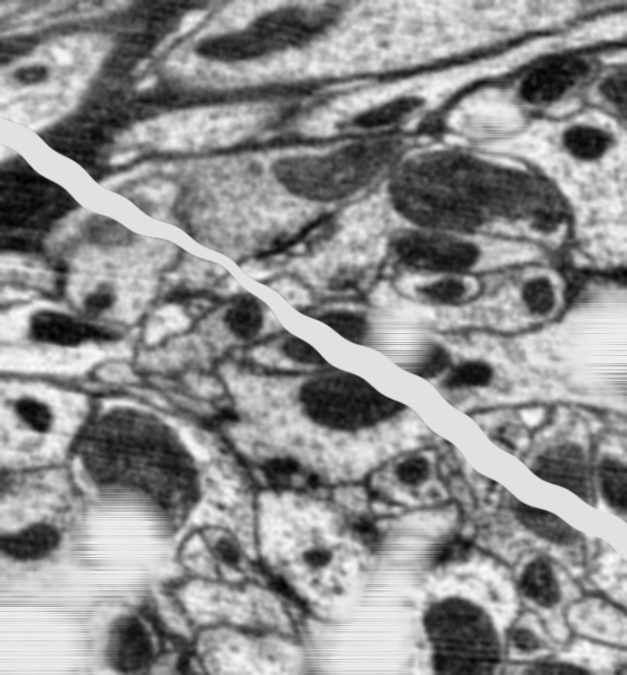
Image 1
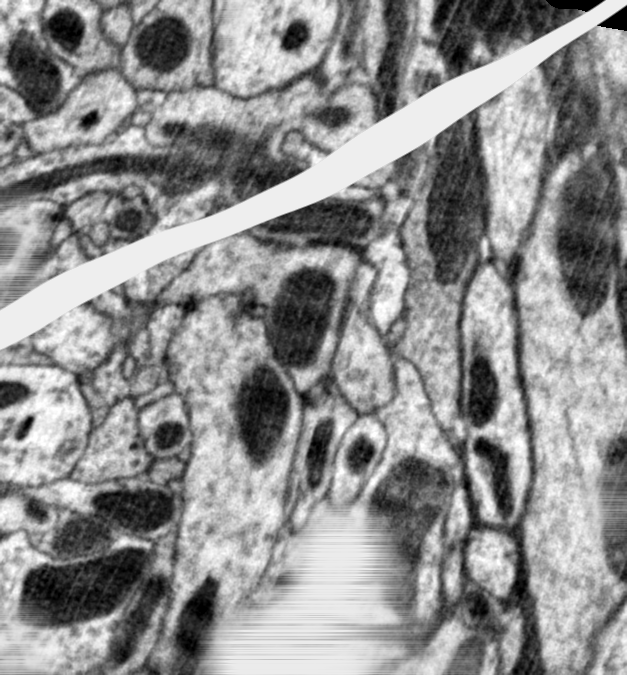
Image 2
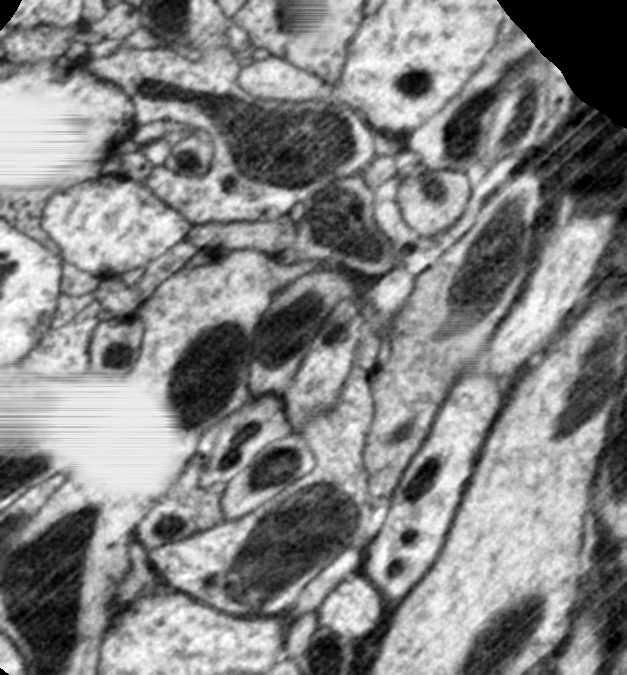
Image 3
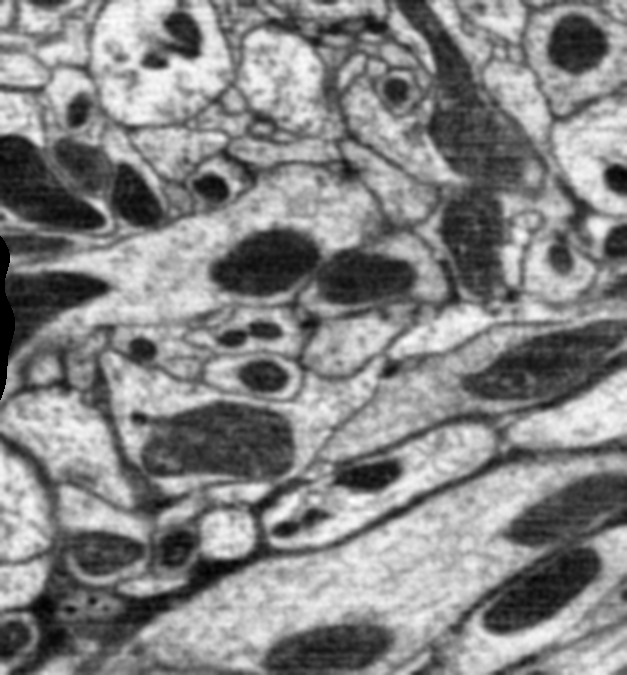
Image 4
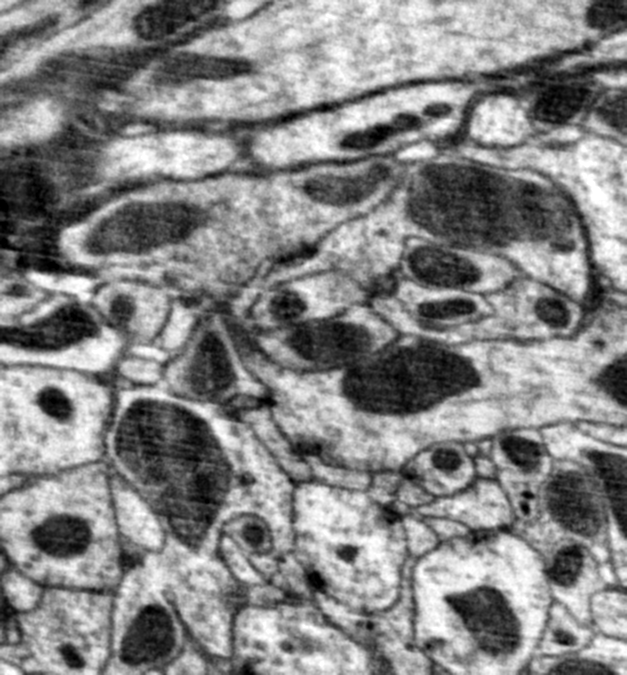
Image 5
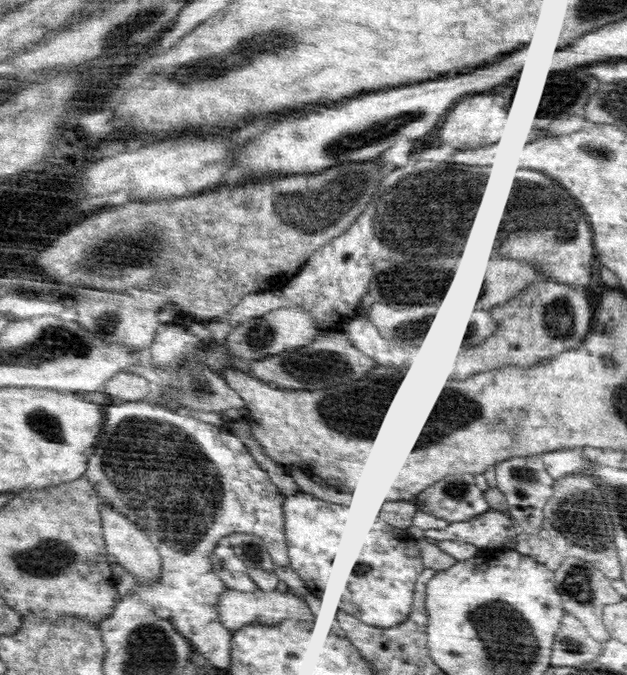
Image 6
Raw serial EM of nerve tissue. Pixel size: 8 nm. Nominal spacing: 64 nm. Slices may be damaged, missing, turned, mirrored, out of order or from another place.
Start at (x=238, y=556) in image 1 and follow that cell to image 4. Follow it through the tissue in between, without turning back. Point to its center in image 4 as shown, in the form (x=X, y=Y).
(x=397, y=90)

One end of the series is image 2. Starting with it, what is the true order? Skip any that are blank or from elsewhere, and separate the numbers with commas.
2, 4, 3, 5, 6, 1

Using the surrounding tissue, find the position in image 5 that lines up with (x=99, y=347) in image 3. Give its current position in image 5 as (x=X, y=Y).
(x=453, y=478)

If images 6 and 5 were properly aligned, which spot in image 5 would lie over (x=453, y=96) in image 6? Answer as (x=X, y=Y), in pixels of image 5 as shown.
(x=479, y=96)

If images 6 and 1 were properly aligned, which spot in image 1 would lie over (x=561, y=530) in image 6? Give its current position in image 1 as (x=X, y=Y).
(x=523, y=516)

